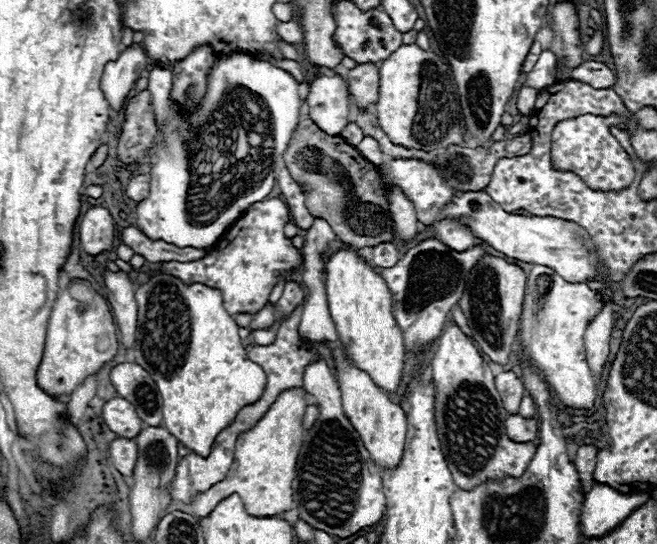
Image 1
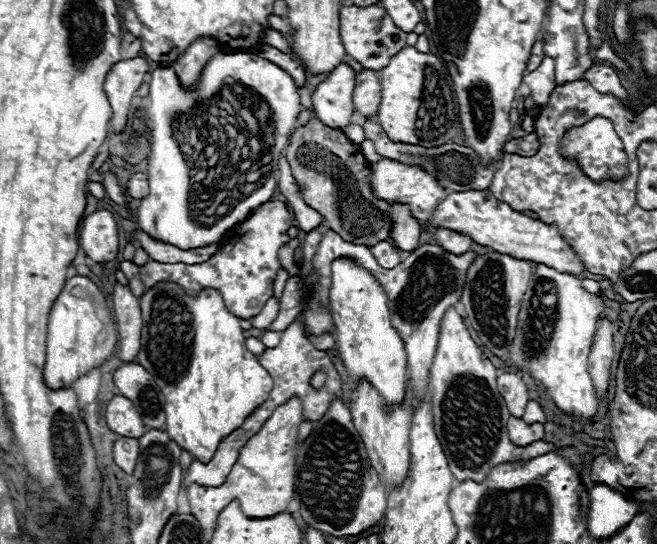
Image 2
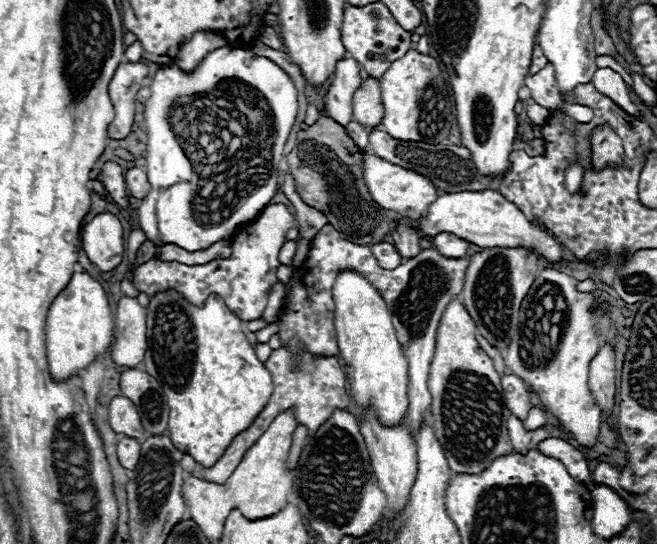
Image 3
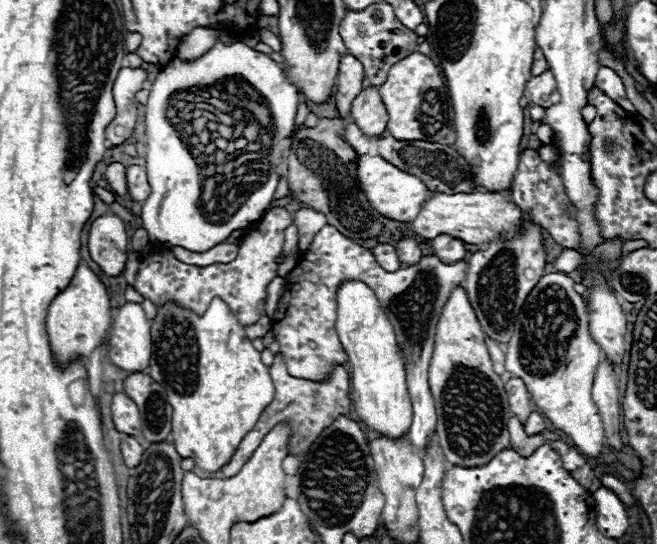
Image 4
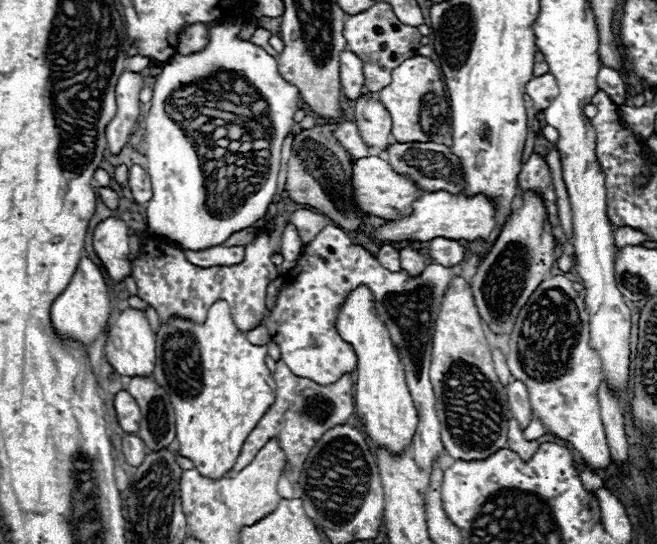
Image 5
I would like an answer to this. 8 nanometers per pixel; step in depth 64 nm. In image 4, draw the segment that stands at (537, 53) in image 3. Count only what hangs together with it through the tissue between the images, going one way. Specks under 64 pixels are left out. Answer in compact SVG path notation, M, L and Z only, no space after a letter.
M536 48L536 50L534 50L534 62L532 62L532 76L542 74L546 68L548 68L548 62L546 62L546 58L544 58L542 50L540 50L540 48Z

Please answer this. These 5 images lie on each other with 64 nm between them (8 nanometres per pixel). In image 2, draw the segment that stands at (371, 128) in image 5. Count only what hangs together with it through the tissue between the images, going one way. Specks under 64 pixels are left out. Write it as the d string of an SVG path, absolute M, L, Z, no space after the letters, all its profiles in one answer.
M368 68L358 72L352 98L354 98L354 108L362 116L366 116L366 118L376 116L378 106L380 106L380 78L378 78L378 72L368 70Z

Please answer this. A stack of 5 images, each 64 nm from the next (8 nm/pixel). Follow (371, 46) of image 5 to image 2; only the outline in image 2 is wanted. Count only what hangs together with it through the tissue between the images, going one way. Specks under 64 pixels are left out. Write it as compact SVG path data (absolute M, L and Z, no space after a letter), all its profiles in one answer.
M348 4L340 6L340 40L348 56L352 56L364 68L378 72L388 64L388 58L392 58L392 54L400 52L406 46L406 32L402 32L392 22L388 12L378 4L368 8L358 8L354 4Z

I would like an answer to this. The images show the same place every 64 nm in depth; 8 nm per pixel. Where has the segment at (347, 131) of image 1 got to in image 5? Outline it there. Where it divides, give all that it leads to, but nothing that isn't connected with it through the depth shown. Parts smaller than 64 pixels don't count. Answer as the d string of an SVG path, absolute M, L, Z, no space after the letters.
M342 120L342 122L340 122L340 128L336 130L336 138L338 138L338 140L342 142L342 146L352 154L352 160L366 158L366 156L384 156L385 160L387 160L386 153L380 152L379 150L373 150L364 144L364 140L362 140L362 136L360 136L360 132L358 132L358 126L356 126L355 121L353 120Z

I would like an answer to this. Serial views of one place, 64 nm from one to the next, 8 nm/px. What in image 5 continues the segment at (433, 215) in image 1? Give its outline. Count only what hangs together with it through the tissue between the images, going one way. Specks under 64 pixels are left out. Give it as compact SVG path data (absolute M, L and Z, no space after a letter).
M368 156L354 162L352 186L354 186L354 194L352 194L354 204L360 210L384 220L398 220L398 218L404 218L406 214L412 214L412 202L424 196L424 192L418 188L418 184L412 178L394 172L394 168L378 156Z

